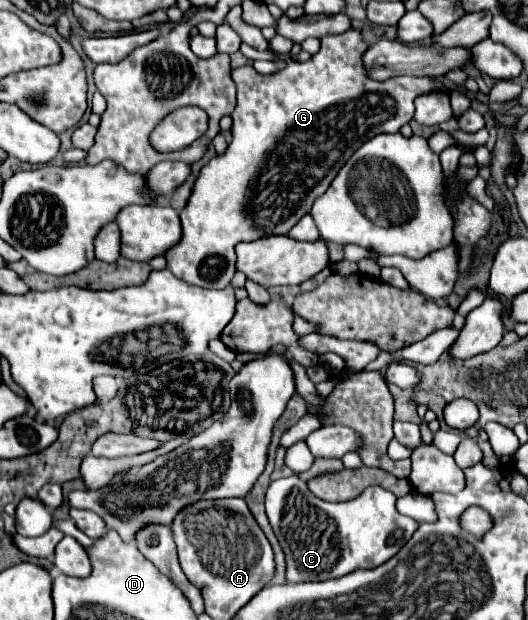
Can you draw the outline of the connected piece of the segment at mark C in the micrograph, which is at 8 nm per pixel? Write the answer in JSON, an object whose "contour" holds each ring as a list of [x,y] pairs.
{"contour":[[[296,473],[271,482],[265,508],[271,528],[285,552],[285,578],[291,584],[331,580],[353,570],[377,568],[393,558],[417,530],[415,520],[401,516],[395,508],[395,496],[381,486],[371,486],[349,502],[333,504],[313,496]]]}

